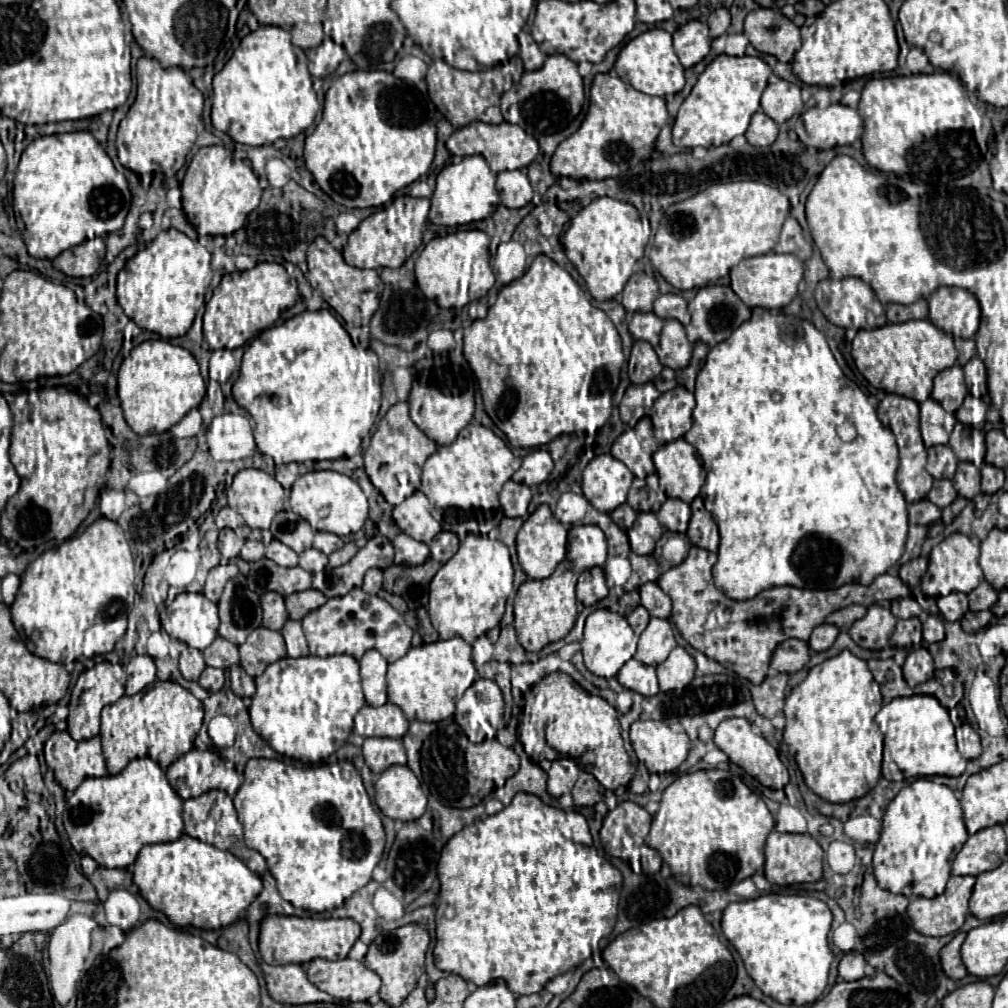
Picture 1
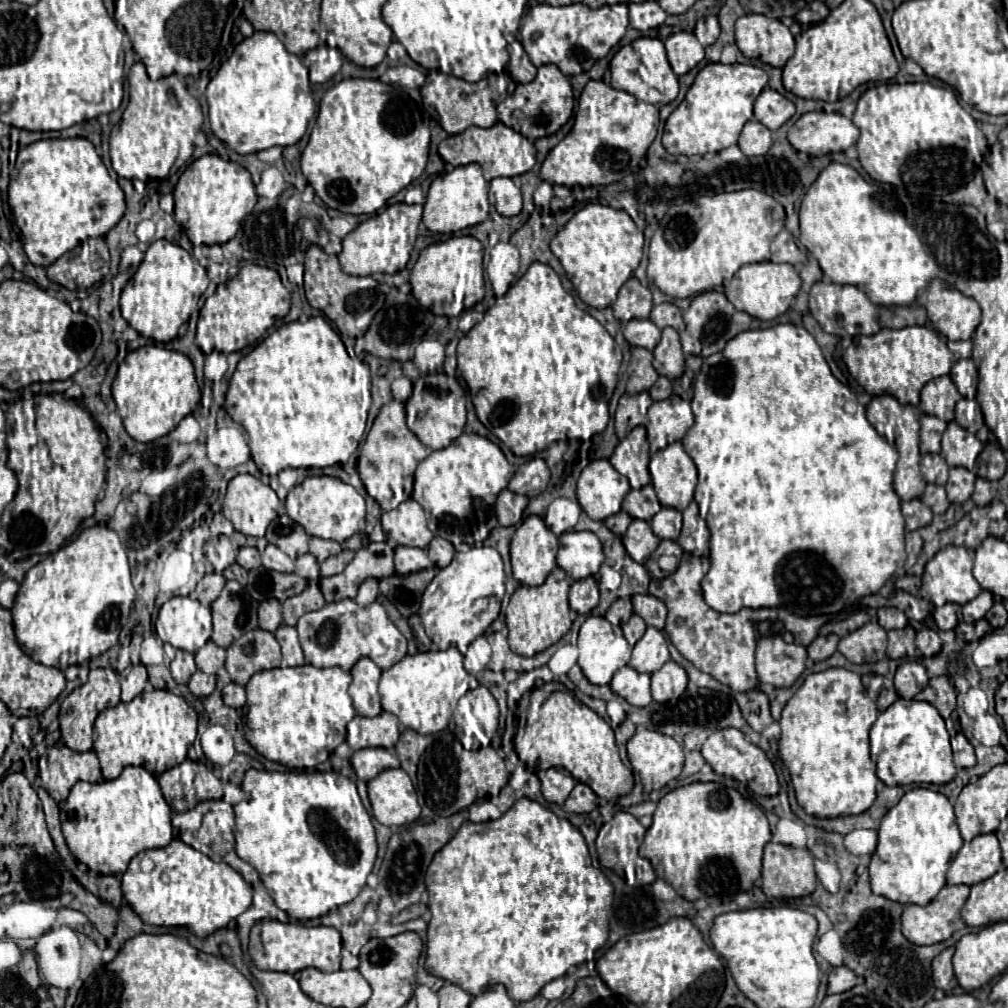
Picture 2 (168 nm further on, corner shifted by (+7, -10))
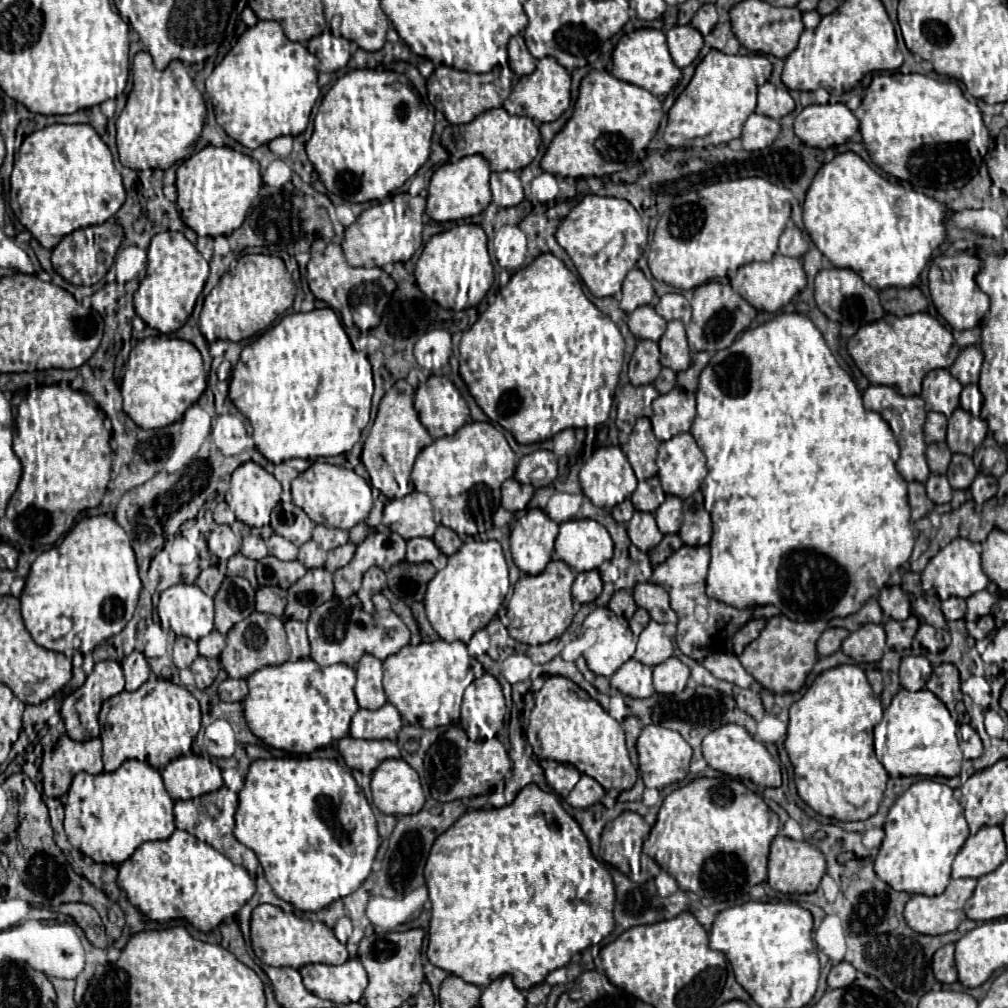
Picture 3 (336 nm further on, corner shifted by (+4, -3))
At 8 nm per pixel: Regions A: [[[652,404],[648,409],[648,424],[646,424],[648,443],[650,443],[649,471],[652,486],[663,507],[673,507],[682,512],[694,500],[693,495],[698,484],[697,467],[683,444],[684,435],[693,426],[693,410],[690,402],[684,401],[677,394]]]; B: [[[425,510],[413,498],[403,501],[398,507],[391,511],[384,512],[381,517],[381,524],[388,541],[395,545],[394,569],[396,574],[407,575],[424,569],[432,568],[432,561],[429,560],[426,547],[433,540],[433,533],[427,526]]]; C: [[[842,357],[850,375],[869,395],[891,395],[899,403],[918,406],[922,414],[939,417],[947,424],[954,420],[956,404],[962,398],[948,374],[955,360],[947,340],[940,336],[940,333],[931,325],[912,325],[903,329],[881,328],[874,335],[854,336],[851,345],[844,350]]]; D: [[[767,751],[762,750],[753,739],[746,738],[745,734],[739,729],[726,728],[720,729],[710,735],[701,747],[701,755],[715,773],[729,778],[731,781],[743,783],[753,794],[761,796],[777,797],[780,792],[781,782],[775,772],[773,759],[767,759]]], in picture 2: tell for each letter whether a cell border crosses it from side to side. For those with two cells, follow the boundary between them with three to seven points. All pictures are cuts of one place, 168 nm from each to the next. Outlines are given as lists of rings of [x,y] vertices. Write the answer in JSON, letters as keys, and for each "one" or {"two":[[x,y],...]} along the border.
{"A":{"two":[[682,442],[675,440],[650,454]]},"B":{"two":[[395,546],[408,545],[425,548]]},"C":{"two":[[947,374],[929,380],[922,387],[919,393],[918,405]]},"D":"one"}

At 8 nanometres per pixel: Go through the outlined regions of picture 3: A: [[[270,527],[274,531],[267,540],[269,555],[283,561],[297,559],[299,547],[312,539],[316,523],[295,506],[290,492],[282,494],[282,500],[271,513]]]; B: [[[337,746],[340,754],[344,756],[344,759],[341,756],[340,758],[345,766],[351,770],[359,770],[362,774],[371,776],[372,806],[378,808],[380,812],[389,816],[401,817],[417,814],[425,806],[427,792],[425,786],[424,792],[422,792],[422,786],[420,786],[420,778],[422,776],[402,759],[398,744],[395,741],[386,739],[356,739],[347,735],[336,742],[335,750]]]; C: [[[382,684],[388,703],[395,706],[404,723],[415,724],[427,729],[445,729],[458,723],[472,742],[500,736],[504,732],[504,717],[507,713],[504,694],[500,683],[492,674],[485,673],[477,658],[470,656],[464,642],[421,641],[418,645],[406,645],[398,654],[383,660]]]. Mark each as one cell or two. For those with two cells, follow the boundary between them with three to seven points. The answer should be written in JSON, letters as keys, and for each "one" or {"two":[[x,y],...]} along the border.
{"A":{"two":[[274,533],[289,539],[298,547]]},"B":{"two":[[401,757],[386,759],[371,775]]},"C":{"two":[[484,672],[465,688],[457,715],[457,722]]}}

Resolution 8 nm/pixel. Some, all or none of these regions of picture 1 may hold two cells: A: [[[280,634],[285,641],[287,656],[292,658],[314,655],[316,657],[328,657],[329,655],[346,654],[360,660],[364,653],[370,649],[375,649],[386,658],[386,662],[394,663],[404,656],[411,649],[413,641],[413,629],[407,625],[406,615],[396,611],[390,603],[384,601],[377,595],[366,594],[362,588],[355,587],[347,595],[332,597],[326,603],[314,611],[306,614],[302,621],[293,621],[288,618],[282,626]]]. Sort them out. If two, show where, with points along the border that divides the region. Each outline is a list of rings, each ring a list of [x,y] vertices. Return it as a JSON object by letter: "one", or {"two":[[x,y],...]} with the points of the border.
{"A":{"two":[[301,621],[305,637],[309,653]]}}

